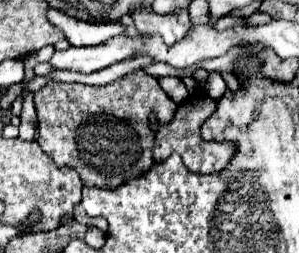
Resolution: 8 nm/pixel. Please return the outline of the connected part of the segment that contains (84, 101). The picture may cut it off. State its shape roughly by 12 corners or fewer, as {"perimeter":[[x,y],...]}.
{"perimeter":[[143,70],[33,96],[39,146],[83,186],[153,166],[149,116],[177,104]]}

